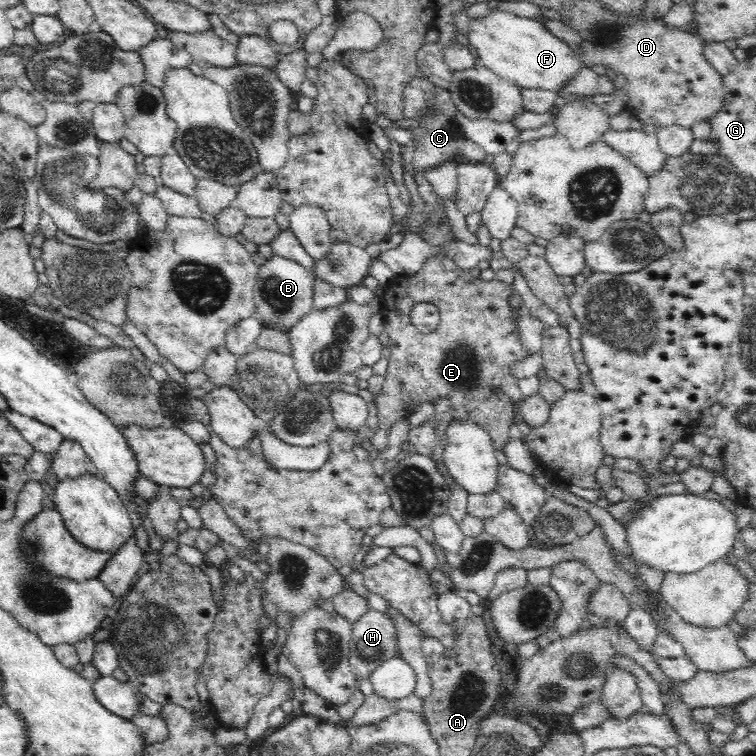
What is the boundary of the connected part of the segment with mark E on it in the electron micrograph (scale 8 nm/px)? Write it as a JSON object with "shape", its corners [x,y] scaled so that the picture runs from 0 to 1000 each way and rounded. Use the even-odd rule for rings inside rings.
{"shape":[[[575,339],[574,341],[569,341],[561,347],[558,357],[554,360],[550,360],[548,364],[525,365],[525,368],[519,372],[516,380],[508,385],[508,390],[504,393],[507,401],[504,414],[509,421],[509,438],[515,444],[512,458],[516,462],[516,472],[513,491],[509,496],[504,521],[496,525],[493,529],[497,532],[497,538],[501,546],[499,548],[499,567],[495,577],[488,581],[488,583],[493,587],[496,595],[501,595],[504,598],[509,595],[513,587],[512,573],[520,561],[529,558],[529,556],[538,554],[540,549],[545,548],[545,545],[548,545],[548,542],[550,542],[556,534],[561,534],[561,532],[579,534],[583,526],[593,526],[593,529],[595,529],[594,541],[602,545],[599,556],[620,556],[622,558],[636,563],[648,575],[655,593],[664,597],[667,595],[667,590],[669,590],[669,587],[672,587],[672,582],[676,581],[673,575],[675,565],[684,558],[684,552],[681,550],[683,548],[680,544],[681,533],[677,532],[675,524],[671,524],[671,521],[664,516],[663,505],[667,499],[676,495],[677,481],[688,479],[688,476],[696,476],[698,471],[704,471],[701,467],[696,467],[696,464],[692,462],[685,439],[687,429],[683,429],[680,425],[683,421],[680,421],[676,414],[676,411],[681,410],[673,403],[673,393],[677,390],[677,386],[680,386],[680,384],[679,378],[675,376],[668,376],[667,373],[660,373],[655,369],[646,373],[646,370],[638,370],[635,366],[626,368],[620,364],[619,358],[608,356],[593,339]],[[556,399],[569,399],[581,409],[583,422],[578,435],[574,437],[574,439],[556,442],[550,431],[545,429],[544,411],[548,409],[548,405]]]}

